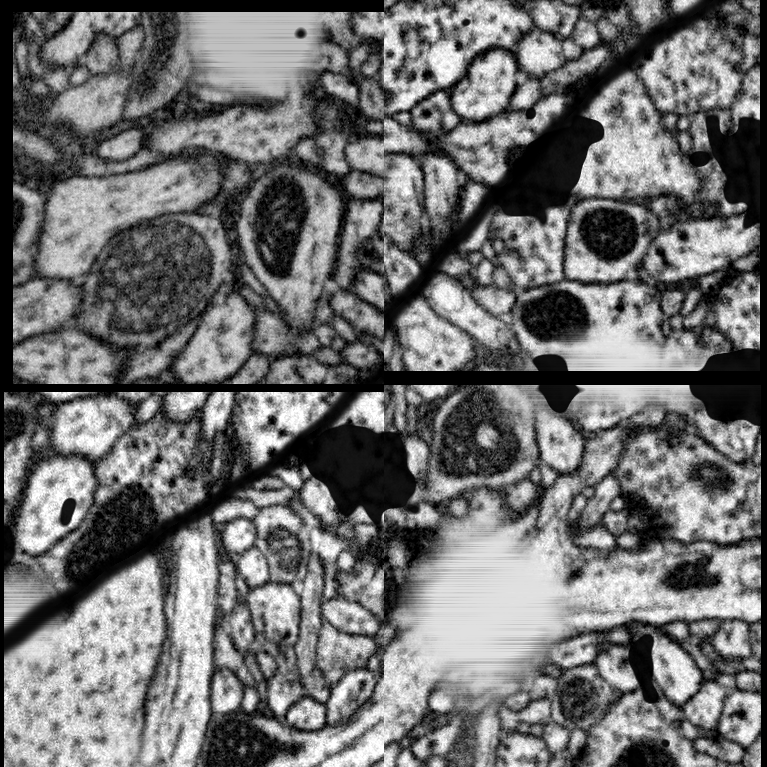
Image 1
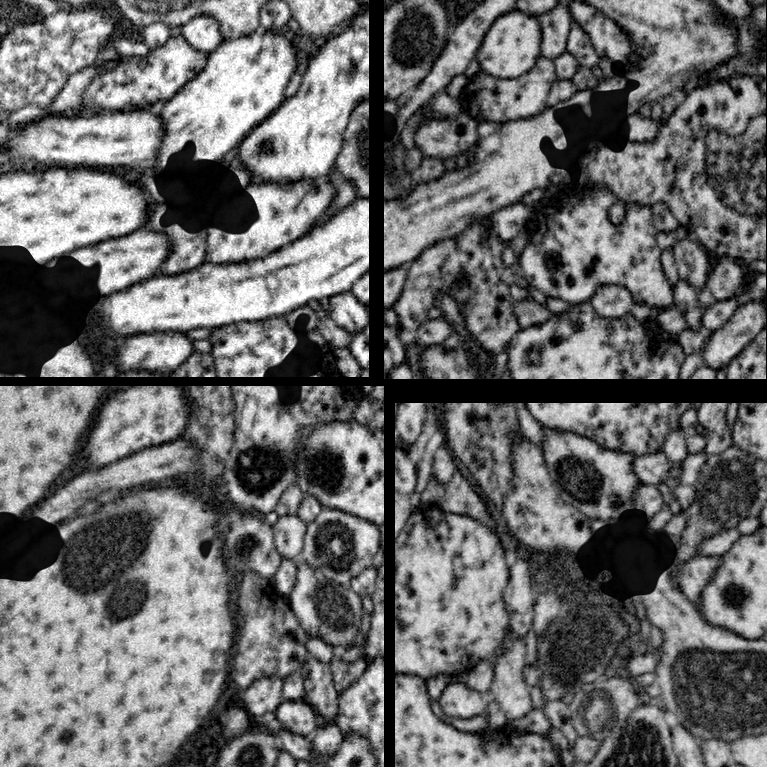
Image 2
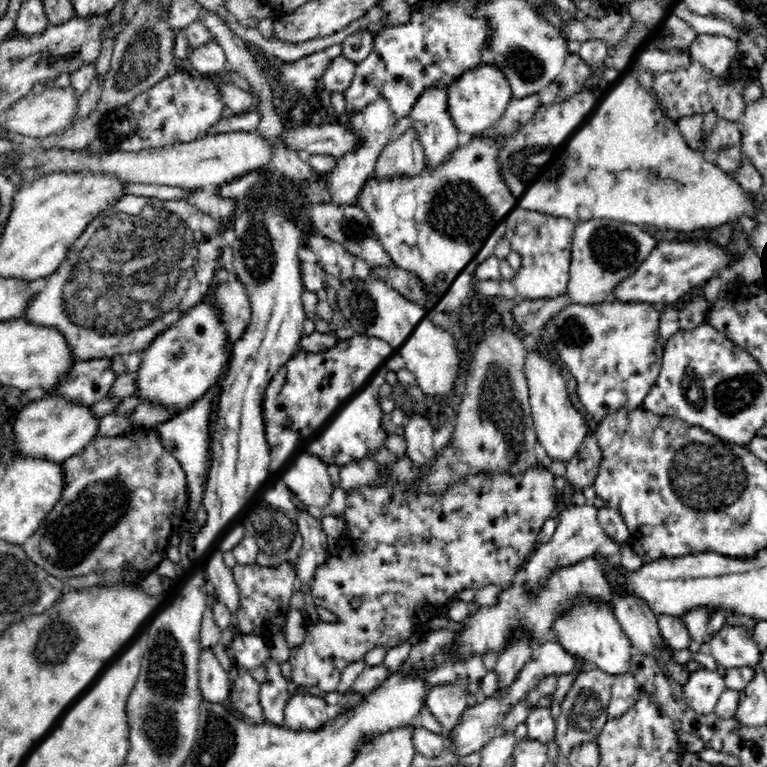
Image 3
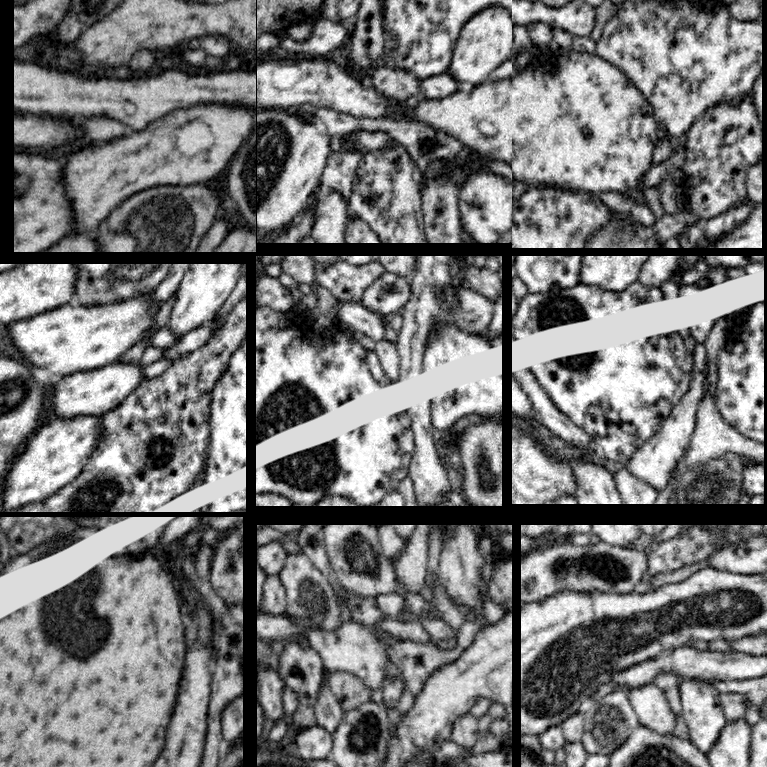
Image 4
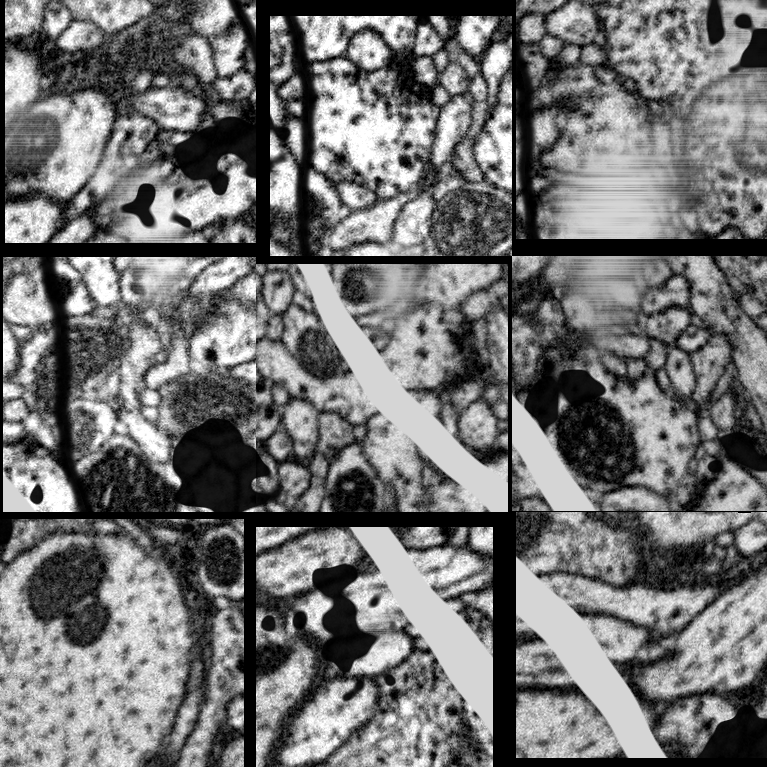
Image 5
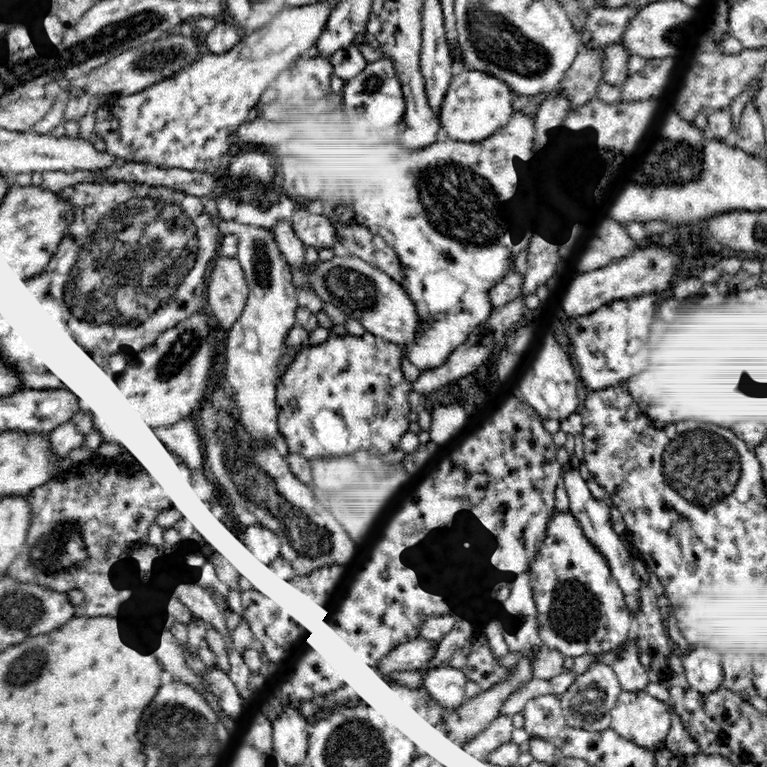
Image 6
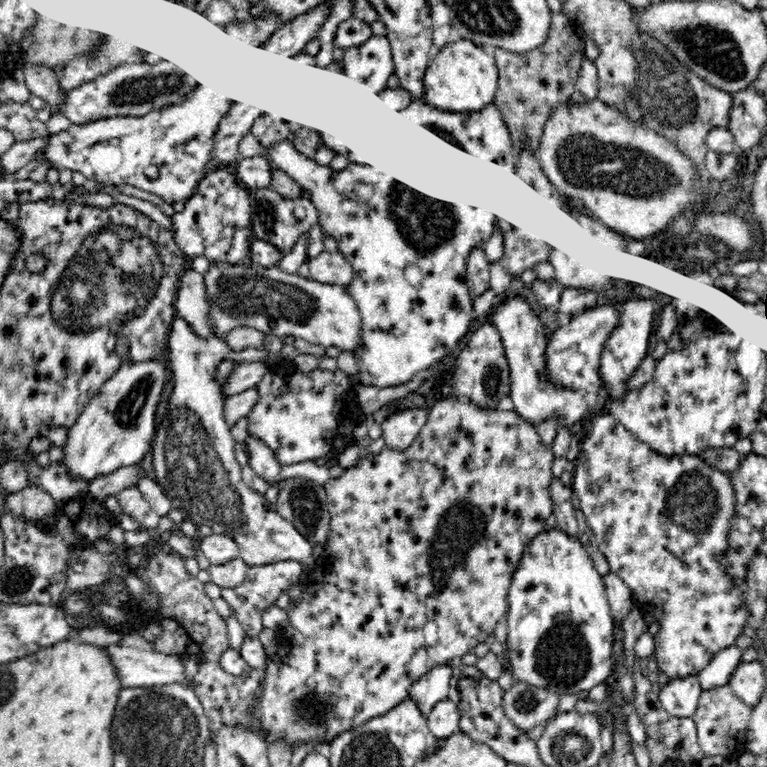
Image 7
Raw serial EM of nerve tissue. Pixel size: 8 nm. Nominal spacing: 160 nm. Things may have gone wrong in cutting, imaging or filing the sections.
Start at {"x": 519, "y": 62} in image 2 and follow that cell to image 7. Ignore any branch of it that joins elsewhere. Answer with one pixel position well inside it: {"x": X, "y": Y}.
{"x": 464, "y": 76}

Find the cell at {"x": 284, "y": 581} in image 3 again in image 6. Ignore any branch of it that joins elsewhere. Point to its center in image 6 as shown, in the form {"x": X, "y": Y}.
{"x": 281, "y": 622}

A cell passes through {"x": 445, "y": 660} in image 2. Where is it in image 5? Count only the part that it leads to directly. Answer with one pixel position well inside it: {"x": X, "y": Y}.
{"x": 432, "y": 345}

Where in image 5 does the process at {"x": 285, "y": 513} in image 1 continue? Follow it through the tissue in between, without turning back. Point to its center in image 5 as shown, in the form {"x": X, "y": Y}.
{"x": 304, "y": 334}

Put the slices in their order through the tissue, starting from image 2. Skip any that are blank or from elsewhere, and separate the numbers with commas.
2, 5, 4, 1, 3, 6, 7

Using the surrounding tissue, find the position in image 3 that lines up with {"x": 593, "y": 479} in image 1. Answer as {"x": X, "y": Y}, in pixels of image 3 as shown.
{"x": 600, "y": 481}

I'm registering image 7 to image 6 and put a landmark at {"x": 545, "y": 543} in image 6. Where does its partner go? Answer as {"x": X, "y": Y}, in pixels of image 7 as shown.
{"x": 537, "y": 584}

